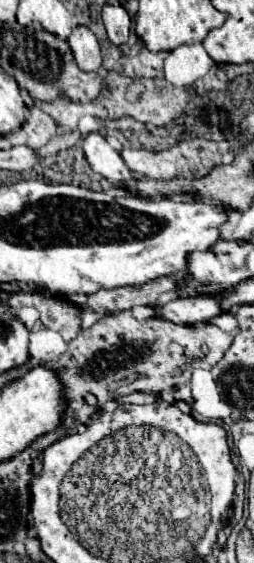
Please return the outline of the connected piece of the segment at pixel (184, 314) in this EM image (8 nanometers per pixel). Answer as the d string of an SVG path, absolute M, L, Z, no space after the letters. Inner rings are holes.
M175 297L163 305L157 305L157 317L179 325L195 325L197 321L209 321L221 313L219 297Z

